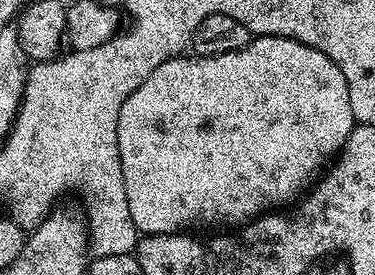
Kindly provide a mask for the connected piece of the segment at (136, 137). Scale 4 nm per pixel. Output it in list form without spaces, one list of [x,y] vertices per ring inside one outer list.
[[[257,36],[250,39],[247,46],[239,50],[231,50],[227,54],[172,56],[167,62],[163,62],[163,66],[156,68],[125,99],[117,115],[119,162],[123,168],[123,190],[127,192],[127,206],[131,209],[131,222],[135,222],[138,233],[158,236],[172,232],[185,232],[192,229],[189,228],[192,224],[240,226],[257,219],[258,216],[284,209],[292,205],[318,179],[322,169],[336,157],[347,142],[354,123],[351,114],[351,98],[347,90],[347,78],[343,78],[343,70],[339,70],[339,66],[335,66],[335,62],[327,58],[327,54],[301,44],[298,40],[288,40],[282,36]]]

